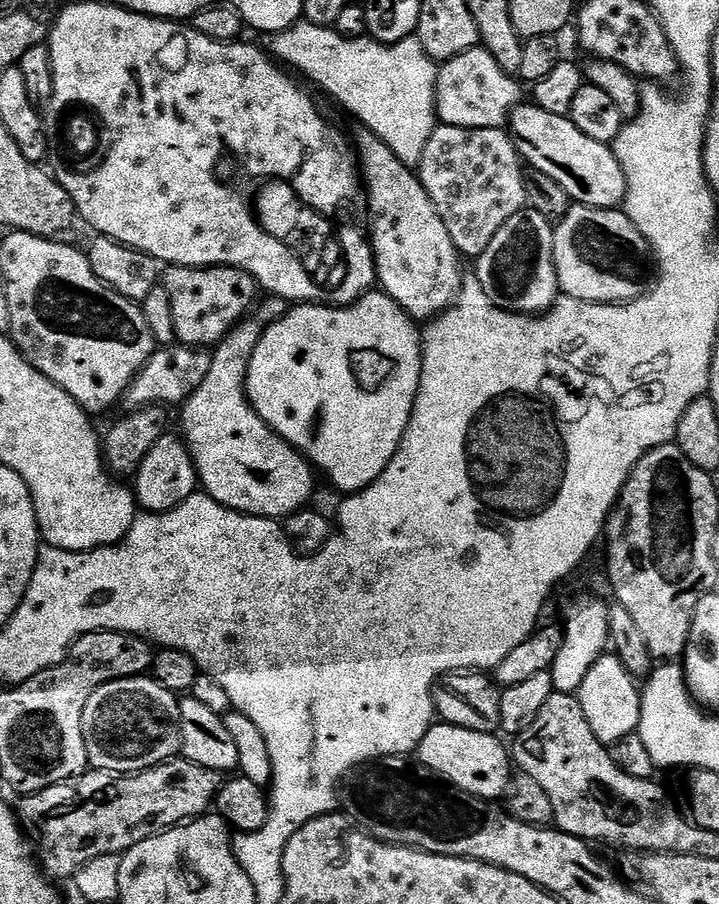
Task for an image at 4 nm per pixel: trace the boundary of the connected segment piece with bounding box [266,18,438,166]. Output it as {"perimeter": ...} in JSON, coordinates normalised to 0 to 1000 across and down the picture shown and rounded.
{"perimeter":[[[419,20],[401,30],[396,35],[377,37],[371,44],[370,56],[374,62],[402,76],[413,75],[413,77],[406,77],[416,81],[419,85],[423,83],[424,90],[435,88],[453,105],[463,106],[487,127],[497,128],[506,136],[502,138],[510,145],[522,148],[531,157],[537,157],[537,162],[542,162],[542,166],[548,166],[548,170],[554,170],[554,175],[561,181],[583,183],[587,166],[592,166],[592,157],[598,157],[598,148],[609,139],[606,126],[609,75],[601,69],[573,71],[576,49],[572,43],[552,49],[527,49],[516,42],[483,44],[476,38],[467,35],[466,30],[437,29],[428,22]]]}

